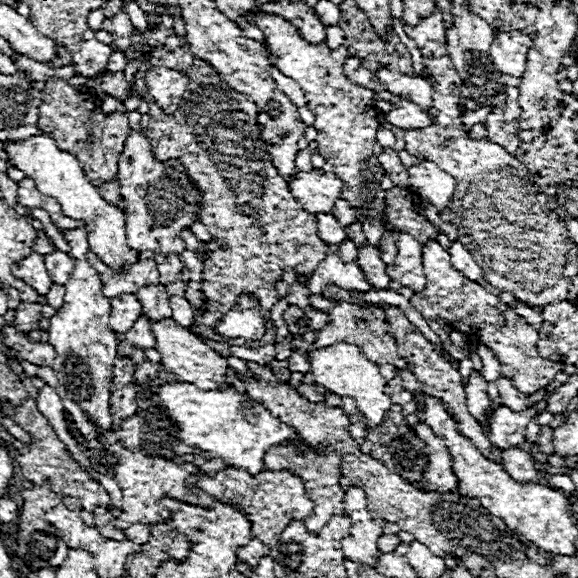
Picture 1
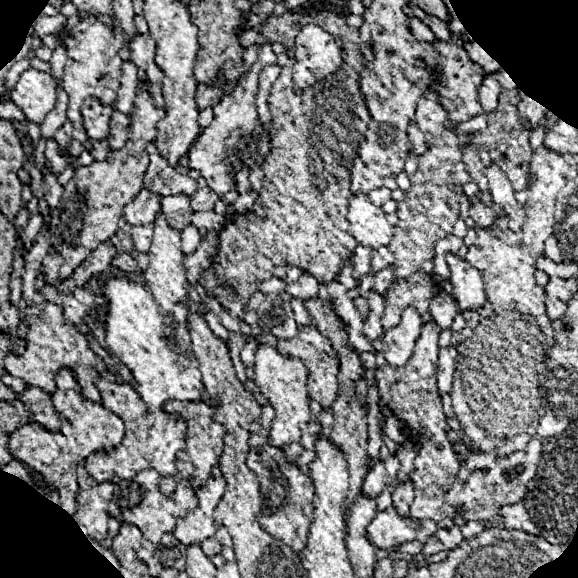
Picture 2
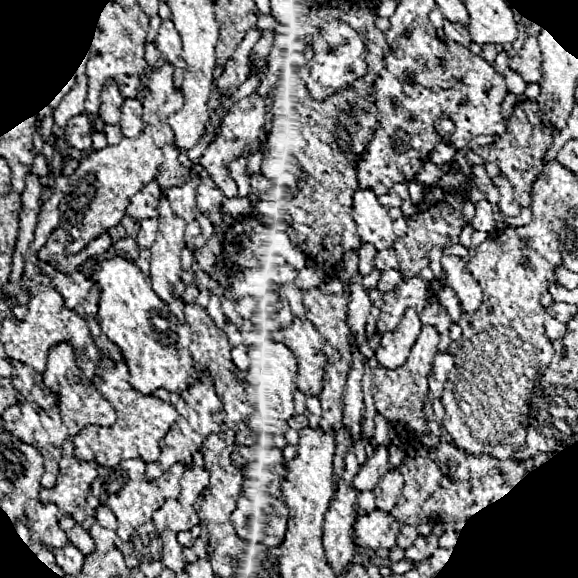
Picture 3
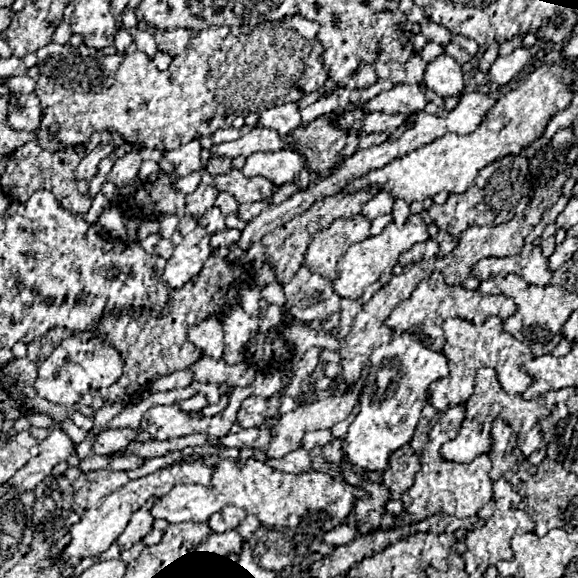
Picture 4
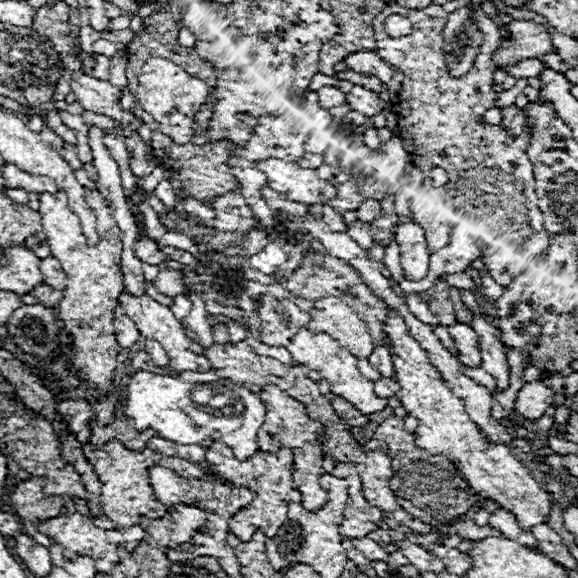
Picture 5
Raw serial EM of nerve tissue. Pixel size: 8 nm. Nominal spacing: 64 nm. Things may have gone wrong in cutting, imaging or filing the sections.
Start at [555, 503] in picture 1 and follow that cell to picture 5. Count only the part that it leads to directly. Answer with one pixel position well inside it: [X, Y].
[445, 429]

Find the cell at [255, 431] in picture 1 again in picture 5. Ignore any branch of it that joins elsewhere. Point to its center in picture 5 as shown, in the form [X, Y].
[163, 403]

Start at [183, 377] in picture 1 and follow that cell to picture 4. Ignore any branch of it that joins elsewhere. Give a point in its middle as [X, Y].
[288, 433]

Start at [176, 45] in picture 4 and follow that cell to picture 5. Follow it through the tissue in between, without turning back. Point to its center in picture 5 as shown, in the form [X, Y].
[514, 119]

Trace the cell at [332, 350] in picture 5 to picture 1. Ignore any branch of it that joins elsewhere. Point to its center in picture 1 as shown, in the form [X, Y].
[343, 368]

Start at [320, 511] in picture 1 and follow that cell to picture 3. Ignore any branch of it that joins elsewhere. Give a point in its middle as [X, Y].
[195, 407]

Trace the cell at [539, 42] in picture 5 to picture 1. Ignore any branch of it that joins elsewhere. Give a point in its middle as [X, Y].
[510, 50]

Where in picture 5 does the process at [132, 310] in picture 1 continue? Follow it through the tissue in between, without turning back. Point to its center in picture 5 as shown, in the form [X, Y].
[128, 334]

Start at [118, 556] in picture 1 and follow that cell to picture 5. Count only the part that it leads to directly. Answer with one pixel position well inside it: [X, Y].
[75, 533]

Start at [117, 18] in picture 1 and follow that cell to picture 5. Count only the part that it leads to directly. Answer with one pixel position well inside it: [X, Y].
[98, 21]

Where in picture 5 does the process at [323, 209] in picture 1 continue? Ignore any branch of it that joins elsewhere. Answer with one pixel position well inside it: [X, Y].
[303, 186]

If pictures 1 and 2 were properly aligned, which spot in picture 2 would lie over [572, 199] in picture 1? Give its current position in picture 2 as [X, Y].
[568, 391]

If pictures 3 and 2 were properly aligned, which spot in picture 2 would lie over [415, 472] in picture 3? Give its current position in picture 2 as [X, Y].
[432, 464]

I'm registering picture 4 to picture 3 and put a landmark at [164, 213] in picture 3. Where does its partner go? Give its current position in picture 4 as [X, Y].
[288, 437]

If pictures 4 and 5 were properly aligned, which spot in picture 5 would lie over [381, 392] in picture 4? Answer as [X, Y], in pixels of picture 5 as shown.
[208, 401]

